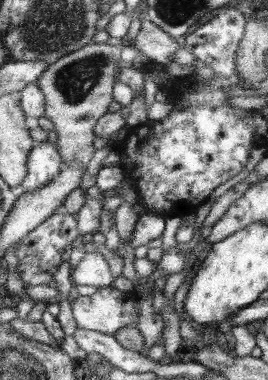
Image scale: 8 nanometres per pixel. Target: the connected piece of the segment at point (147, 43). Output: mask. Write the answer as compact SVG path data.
M144 19L138 35L134 38L133 45L150 58L151 64L167 66L174 62L175 52L182 46L182 43L181 40L167 35L150 20Z

